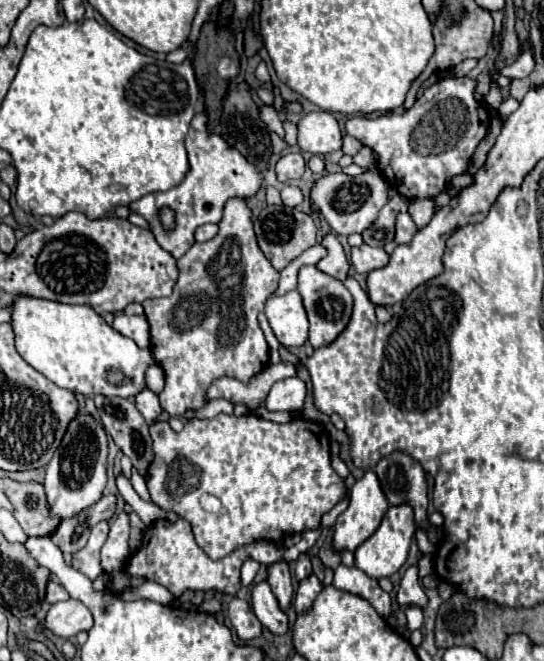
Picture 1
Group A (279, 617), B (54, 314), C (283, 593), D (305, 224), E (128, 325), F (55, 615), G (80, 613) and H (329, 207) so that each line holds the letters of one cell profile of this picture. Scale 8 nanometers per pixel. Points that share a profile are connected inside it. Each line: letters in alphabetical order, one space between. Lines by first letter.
A
B
C
D
E
F G
H

